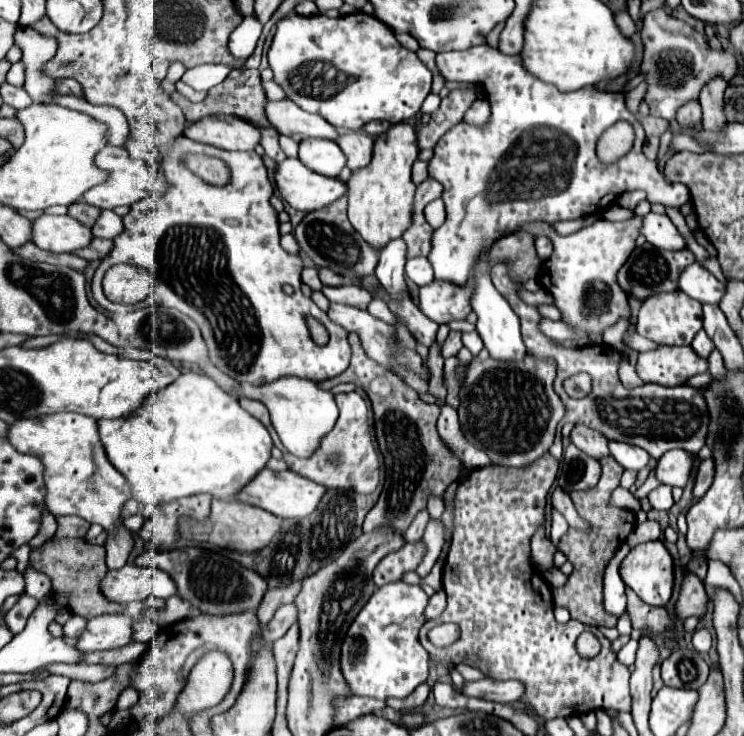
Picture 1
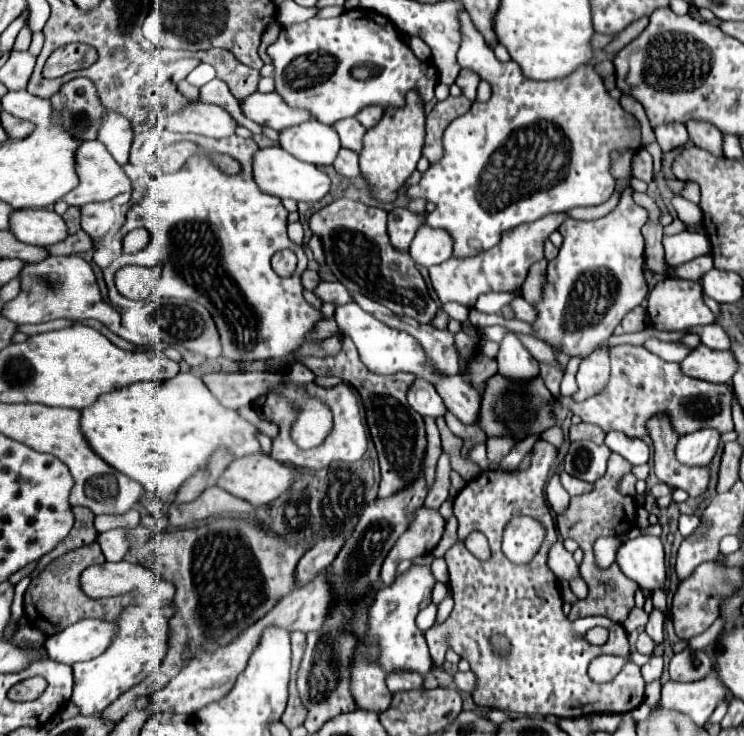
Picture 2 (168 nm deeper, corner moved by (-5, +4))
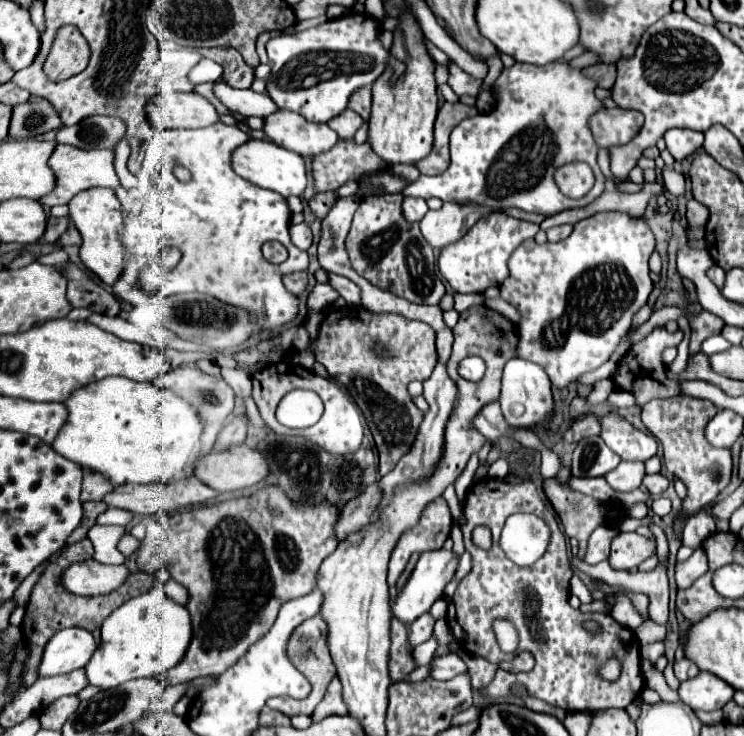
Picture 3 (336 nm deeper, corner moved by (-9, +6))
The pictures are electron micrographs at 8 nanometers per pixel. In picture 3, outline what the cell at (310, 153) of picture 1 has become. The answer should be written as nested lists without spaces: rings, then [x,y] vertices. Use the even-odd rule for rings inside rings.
[[[279,111],[279,115],[271,115],[271,119],[265,119],[265,133],[269,135],[273,143],[285,149],[291,149],[303,157],[315,157],[315,155],[327,153],[339,141],[337,133],[327,123],[307,121],[299,113],[293,113],[293,111]]]

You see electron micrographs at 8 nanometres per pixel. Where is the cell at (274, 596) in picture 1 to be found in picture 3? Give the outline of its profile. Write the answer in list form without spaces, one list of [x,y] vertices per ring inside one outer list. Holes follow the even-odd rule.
[[[375,483],[375,487],[367,487],[367,491],[359,495],[359,499],[353,499],[351,503],[347,503],[341,509],[335,525],[337,541],[345,541],[347,535],[367,527],[367,523],[371,523],[373,513],[381,501],[383,501],[383,495],[379,495],[379,485]]]

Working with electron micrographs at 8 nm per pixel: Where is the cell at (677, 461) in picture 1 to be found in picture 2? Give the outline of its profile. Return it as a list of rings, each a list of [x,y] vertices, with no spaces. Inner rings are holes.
[[[701,429],[699,433],[689,433],[677,443],[677,459],[683,465],[705,467],[715,457],[719,449],[719,439],[721,433],[715,433],[715,429]]]

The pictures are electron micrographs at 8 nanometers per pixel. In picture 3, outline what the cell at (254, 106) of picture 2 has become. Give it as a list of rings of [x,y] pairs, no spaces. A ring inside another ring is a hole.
[[[217,81],[215,95],[229,111],[237,111],[245,117],[265,119],[277,113],[277,105],[267,93],[255,93],[253,89],[233,89],[233,87],[227,87],[227,83]]]

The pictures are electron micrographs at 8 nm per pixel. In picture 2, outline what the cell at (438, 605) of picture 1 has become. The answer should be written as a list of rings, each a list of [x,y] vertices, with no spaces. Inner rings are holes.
[[[433,603],[429,607],[425,607],[425,609],[421,609],[419,615],[417,615],[417,627],[421,631],[429,629],[435,623],[435,615],[437,615],[437,605],[433,605]]]

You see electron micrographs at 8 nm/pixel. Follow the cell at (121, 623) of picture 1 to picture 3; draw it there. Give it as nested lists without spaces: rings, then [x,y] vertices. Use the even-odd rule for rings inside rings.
[[[69,627],[55,633],[45,647],[39,677],[61,675],[85,667],[97,647],[93,633],[83,627]]]

